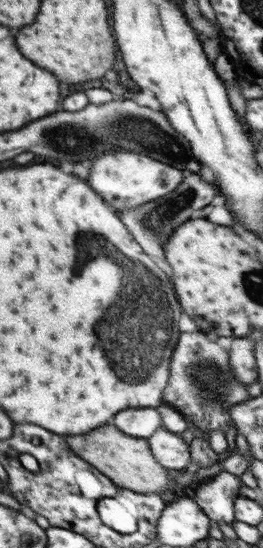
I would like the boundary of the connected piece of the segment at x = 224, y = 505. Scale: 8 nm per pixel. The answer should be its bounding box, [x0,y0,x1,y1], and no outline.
[189,471,241,530]

